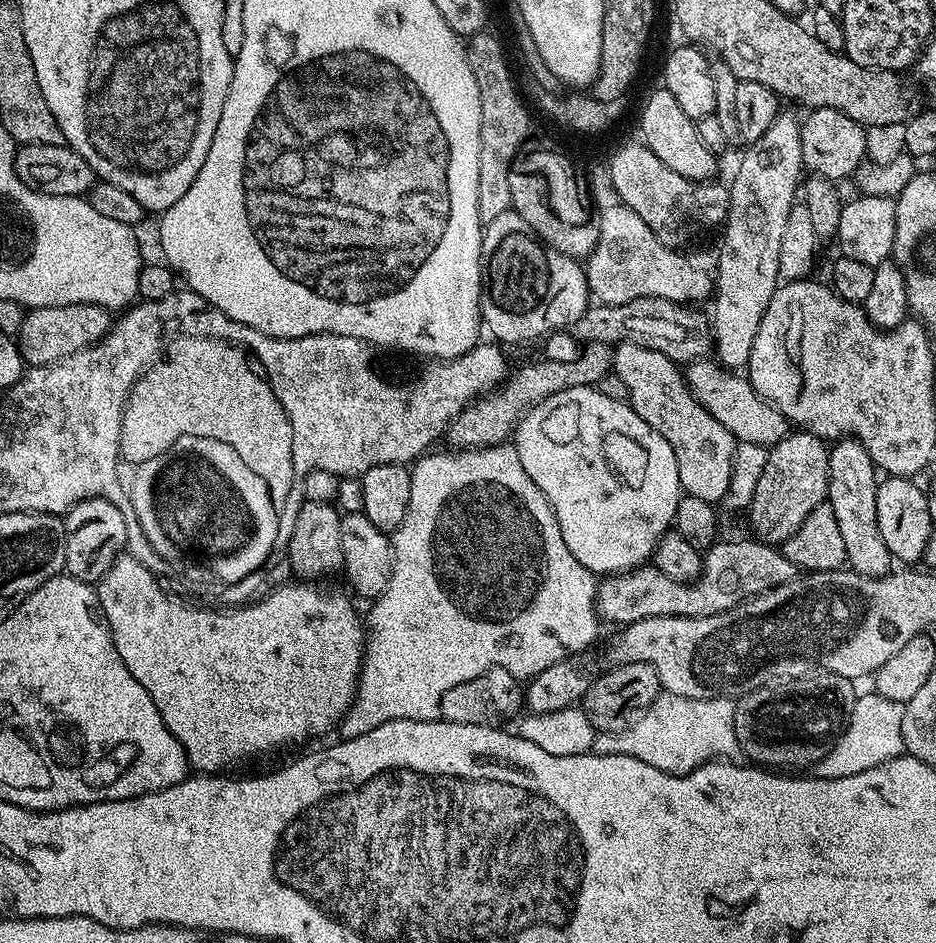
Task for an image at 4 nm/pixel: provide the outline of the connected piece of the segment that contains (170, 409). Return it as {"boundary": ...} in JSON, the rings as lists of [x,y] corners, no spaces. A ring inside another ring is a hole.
{"boundary":[[[184,340],[176,352],[166,352],[159,362],[150,368],[133,385],[124,403],[122,426],[124,433],[124,452],[132,456],[132,460],[144,460],[144,456],[152,456],[152,452],[160,452],[172,436],[180,436],[180,432],[204,432],[204,436],[220,436],[220,440],[232,440],[236,448],[240,448],[240,456],[256,468],[256,472],[264,472],[272,484],[284,484],[288,480],[288,420],[284,416],[268,416],[268,404],[264,404],[264,412],[260,412],[260,400],[268,400],[272,393],[248,368],[244,368],[244,360],[232,352],[232,348],[224,348],[224,344],[208,344],[208,340]],[[188,408],[192,408],[192,416],[196,416],[196,428],[188,428]]]}

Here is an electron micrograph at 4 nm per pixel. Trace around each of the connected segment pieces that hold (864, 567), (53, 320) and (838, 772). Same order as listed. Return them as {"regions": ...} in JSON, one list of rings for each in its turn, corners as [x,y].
{"regions":[[[[841,438],[831,445],[828,454],[828,505],[834,510],[834,519],[842,533],[842,543],[846,545],[846,564],[860,576],[887,576],[893,571],[894,561],[890,550],[886,550],[886,541],[882,539],[882,530],[878,530],[878,469],[868,451],[860,441]]],[[[63,304],[62,306],[31,309],[20,323],[18,333],[20,358],[25,365],[34,368],[46,366],[47,364],[56,364],[59,360],[65,360],[70,354],[74,354],[78,350],[89,348],[91,344],[97,344],[112,328],[113,323],[113,313],[97,304]]],[[[879,694],[871,695],[861,695],[857,699],[848,724],[844,727],[844,733],[832,749],[815,764],[814,772],[819,779],[850,778],[854,774],[862,774],[862,770],[882,766],[894,758],[905,755],[902,738],[904,704],[888,700]]]]}

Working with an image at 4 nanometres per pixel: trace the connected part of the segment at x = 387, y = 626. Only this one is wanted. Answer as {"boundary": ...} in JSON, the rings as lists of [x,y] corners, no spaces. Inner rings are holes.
{"boundary":[[[512,442],[503,444],[495,444],[489,448],[465,448],[463,450],[447,450],[448,452],[429,451],[427,454],[419,457],[411,465],[412,481],[410,482],[410,506],[406,510],[406,518],[402,518],[402,526],[398,526],[394,535],[391,537],[392,542],[392,573],[390,574],[390,586],[386,586],[386,590],[377,600],[371,601],[372,608],[366,612],[366,643],[364,645],[364,662],[360,670],[360,683],[356,690],[356,700],[348,710],[348,715],[342,721],[343,735],[345,737],[361,736],[370,730],[374,730],[374,726],[383,724],[385,720],[438,720],[441,719],[440,703],[442,702],[442,694],[446,694],[446,690],[451,690],[453,686],[458,686],[458,682],[470,682],[470,678],[478,678],[480,672],[485,672],[491,668],[501,668],[510,674],[514,674],[518,678],[531,678],[537,676],[542,670],[546,670],[550,666],[554,666],[558,659],[556,651],[561,648],[561,653],[576,654],[572,652],[580,652],[592,639],[596,636],[596,620],[598,621],[598,613],[596,610],[596,590],[598,587],[597,577],[590,571],[586,570],[586,566],[582,566],[582,562],[578,562],[578,558],[574,558],[574,554],[570,554],[570,550],[566,546],[566,542],[562,542],[562,530],[558,526],[558,518],[554,514],[552,504],[546,498],[546,494],[542,494],[542,490],[538,490],[538,486],[534,486],[534,482],[530,478],[530,474],[526,474],[526,470],[522,466],[522,458],[518,458],[516,453],[516,445]]]}

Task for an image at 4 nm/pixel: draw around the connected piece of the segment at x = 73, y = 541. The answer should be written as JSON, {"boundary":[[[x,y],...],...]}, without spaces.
{"boundary":[[[95,496],[93,500],[83,500],[63,517],[66,533],[67,575],[78,578],[93,586],[99,585],[100,579],[112,569],[116,560],[127,549],[126,522],[122,510],[110,501]]]}

